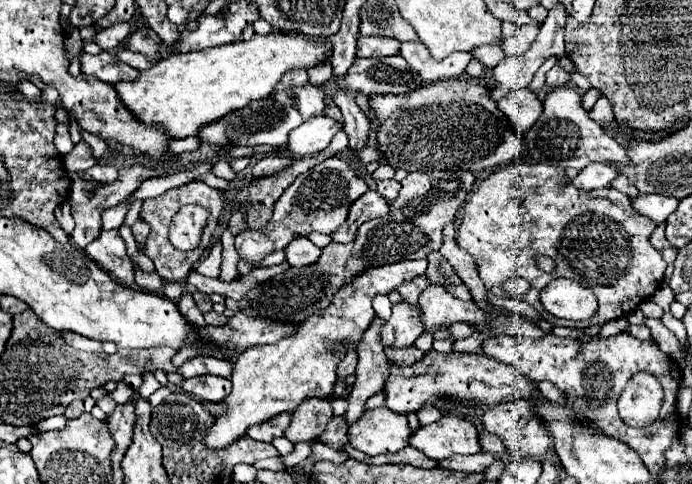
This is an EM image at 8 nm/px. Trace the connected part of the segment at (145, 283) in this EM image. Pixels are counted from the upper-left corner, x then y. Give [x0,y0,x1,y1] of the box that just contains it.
[135,265,165,293]

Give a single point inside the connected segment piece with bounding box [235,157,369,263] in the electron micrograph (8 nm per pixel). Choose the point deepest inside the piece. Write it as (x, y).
(319, 200)

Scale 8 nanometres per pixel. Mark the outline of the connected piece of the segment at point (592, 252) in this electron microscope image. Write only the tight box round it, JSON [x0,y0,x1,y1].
[457,163,665,327]

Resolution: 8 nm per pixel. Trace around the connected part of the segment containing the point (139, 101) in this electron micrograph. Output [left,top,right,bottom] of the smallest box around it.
[113,35,329,139]

